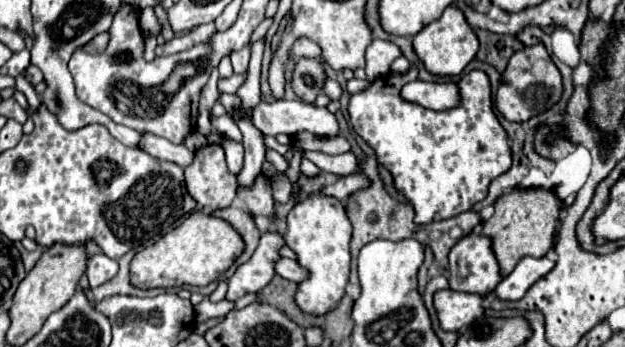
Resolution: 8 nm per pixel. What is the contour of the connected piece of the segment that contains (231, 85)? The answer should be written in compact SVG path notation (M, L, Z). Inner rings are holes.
M233 74L231 78L219 78L217 82L217 88L219 88L219 94L233 94L241 84L243 84L243 74Z

